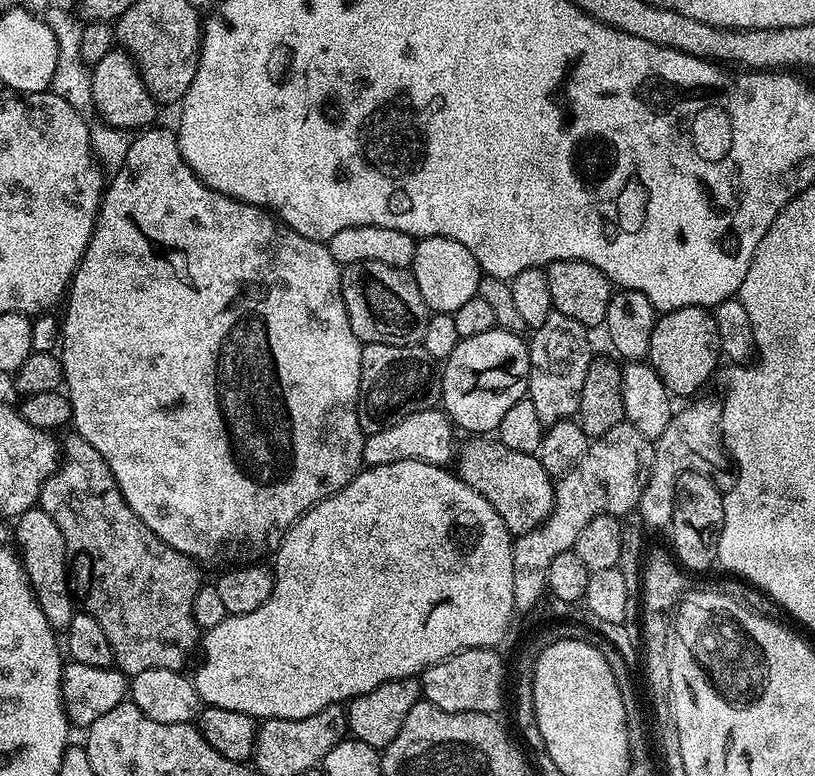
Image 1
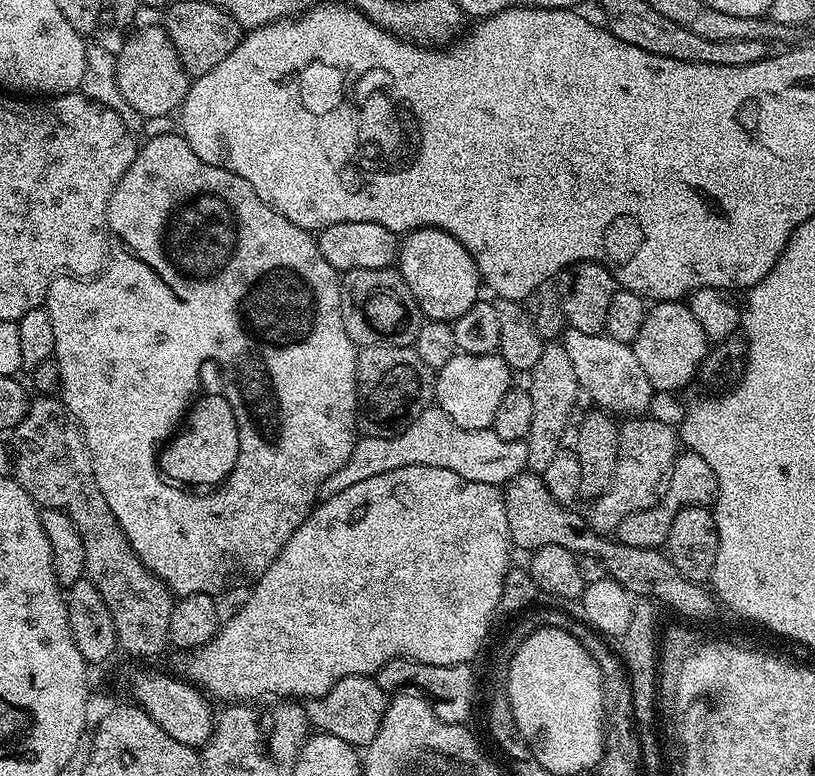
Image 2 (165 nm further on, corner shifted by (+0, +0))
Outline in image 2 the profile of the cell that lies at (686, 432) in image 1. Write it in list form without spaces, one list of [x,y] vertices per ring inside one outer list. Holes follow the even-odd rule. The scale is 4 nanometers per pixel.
[[[687,450],[681,451],[676,457],[672,472],[668,475],[668,483],[664,485],[664,490],[660,494],[660,501],[653,508],[630,514],[630,518],[626,518],[617,526],[614,533],[615,539],[626,546],[663,549],[668,542],[668,531],[674,522],[674,514],[678,514],[678,510],[695,504],[715,505],[717,494],[718,478],[714,470],[710,470],[706,458]]]

